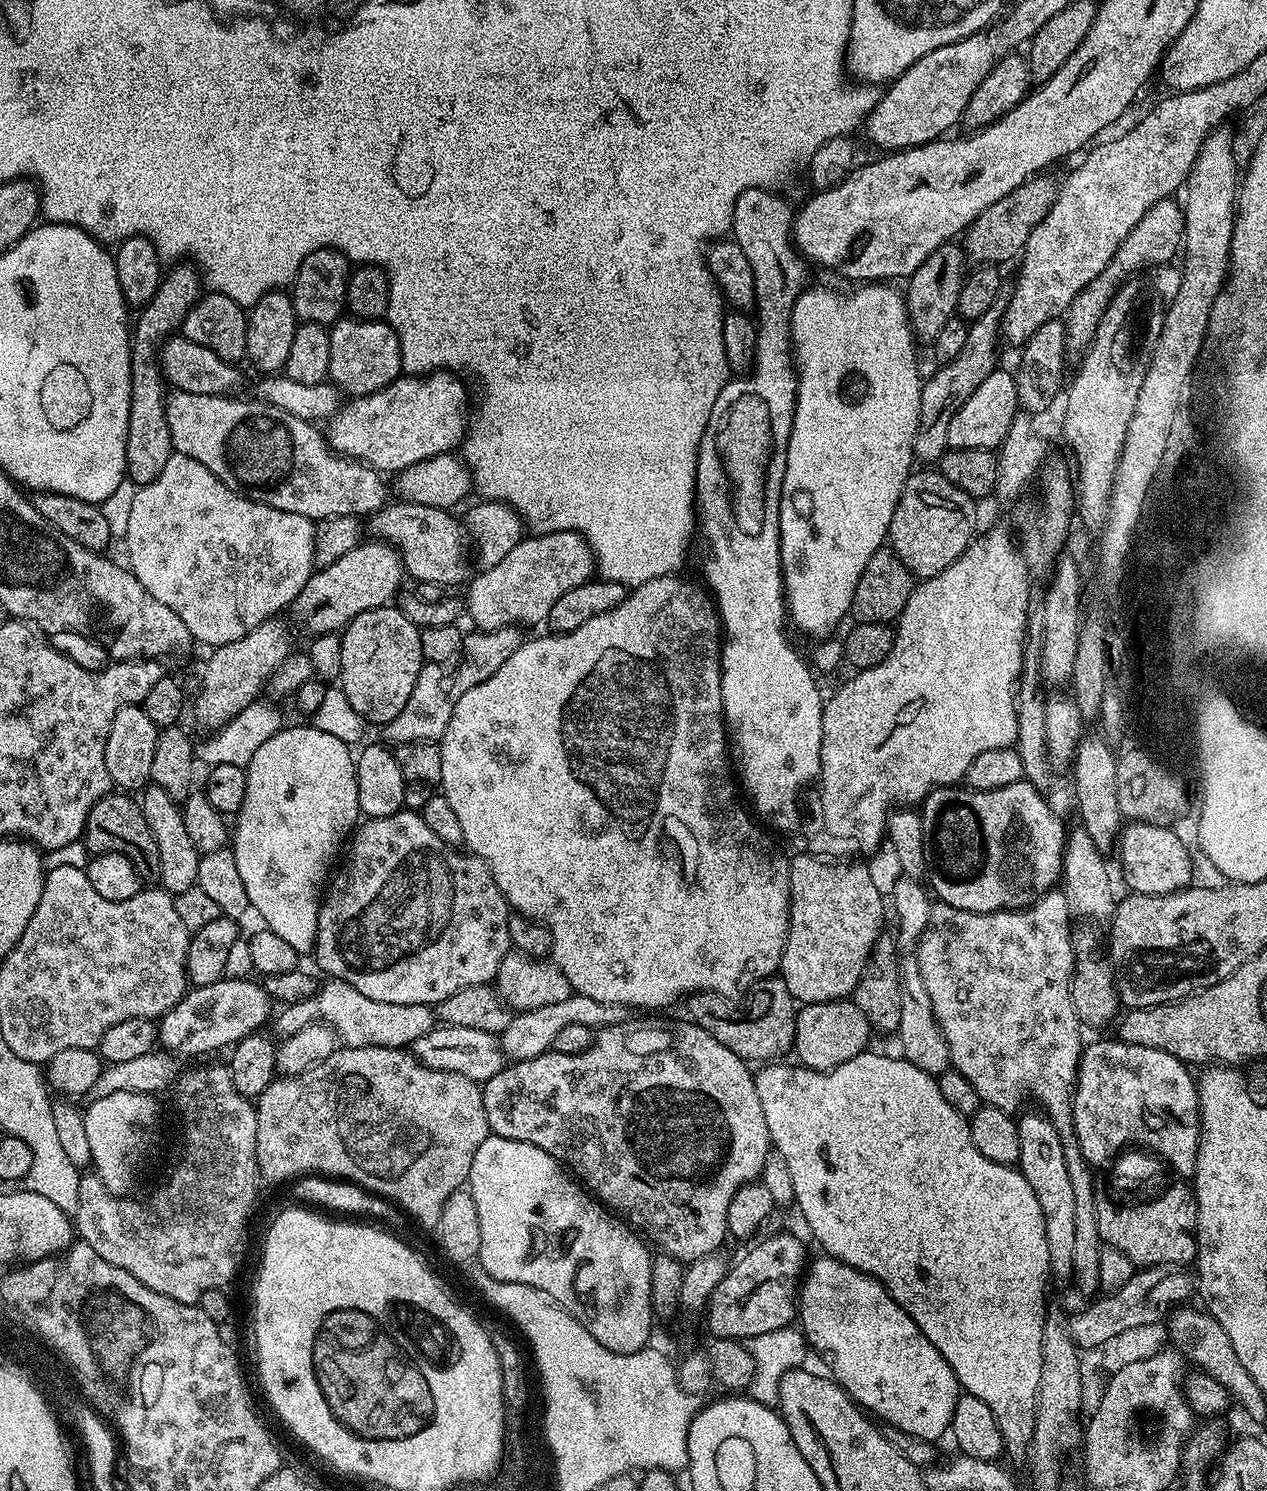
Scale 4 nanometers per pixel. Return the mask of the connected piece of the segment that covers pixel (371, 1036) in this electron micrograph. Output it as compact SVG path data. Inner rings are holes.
M345 980L327 981L328 985L317 987L316 993L302 1002L294 1002L279 1009L276 1020L277 1037L298 1034L302 1026L329 1024L336 1032L339 1043L345 1048L403 1048L411 1046L422 1034L437 1027L438 1016L427 1004L391 1004L374 1002L359 990L354 990Z

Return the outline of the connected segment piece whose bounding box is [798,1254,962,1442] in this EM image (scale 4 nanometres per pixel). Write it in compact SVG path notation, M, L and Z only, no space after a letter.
M820 1254L812 1262L807 1265L806 1275L798 1288L798 1324L807 1347L811 1351L813 1348L824 1359L831 1379L865 1413L884 1424L898 1426L898 1430L906 1430L906 1434L939 1441L939 1436L951 1429L954 1406L962 1395L958 1378L944 1355L930 1343L926 1334L922 1334L922 1330L918 1330L910 1314L906 1314L906 1310L894 1302L891 1294L873 1276L867 1276L865 1272L827 1254Z

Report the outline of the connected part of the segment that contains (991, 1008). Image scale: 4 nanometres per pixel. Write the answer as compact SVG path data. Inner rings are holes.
M1060 890L1046 893L1026 908L1002 912L967 912L936 902L930 910L928 928L920 935L914 955L920 980L924 983L923 995L948 1043L951 1067L961 1072L966 1082L978 1090L978 1098L989 1108L1015 1113L1016 1107L1032 1095L1040 1100L1039 1107L1058 1130L1064 1147L1066 1170L1070 1170L1070 1182L1074 1186L1072 1289L1065 1294L1063 1307L1080 1310L1101 1291L1098 1265L1102 1241L1096 1217L1097 1189L1092 1188L1093 1169L1080 1152L1072 1125L1072 1096L1076 1092L1076 1068L1082 1051L1082 1023L1075 1014L1071 998L1073 920L1067 898Z

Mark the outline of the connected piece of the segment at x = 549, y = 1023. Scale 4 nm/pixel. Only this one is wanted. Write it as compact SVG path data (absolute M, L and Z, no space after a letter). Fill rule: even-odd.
M573 994L570 998L566 998L566 1002L554 1002L550 1006L538 1006L538 1010L515 1013L510 1026L506 1026L506 1030L499 1033L500 1048L509 1061L533 1060L551 1049L554 1038L561 1030L566 1030L566 1026L586 1026L599 1030L607 1028L609 1024L625 1023L624 1015L626 1009L623 1004L594 1002L594 998Z

